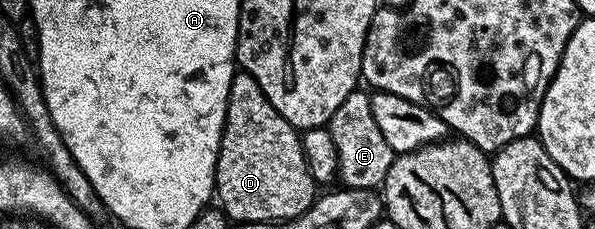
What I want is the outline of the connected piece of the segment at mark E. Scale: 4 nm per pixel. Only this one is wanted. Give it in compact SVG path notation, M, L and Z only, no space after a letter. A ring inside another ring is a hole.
M356 88L336 108L331 116L328 129L332 140L336 140L336 156L338 157L338 178L346 188L381 187L388 176L388 168L392 168L396 157L392 148L388 148L388 140L384 140L384 132L380 132L380 124L376 124L376 116L372 116L370 94L365 89Z

